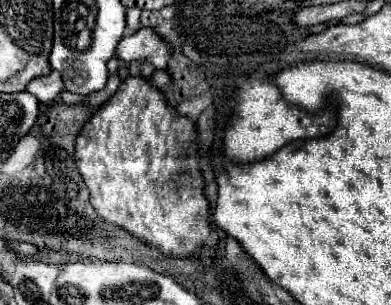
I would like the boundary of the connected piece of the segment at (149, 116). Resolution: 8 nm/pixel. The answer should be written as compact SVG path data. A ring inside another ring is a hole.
M130 76L122 82L118 92L84 124L76 140L76 164L90 190L90 202L98 216L138 236L146 244L152 244L162 254L176 258L188 258L204 246L214 248L218 244L218 236L210 230L210 204L204 196L204 178L194 154L194 124L170 108L162 92L140 76Z

